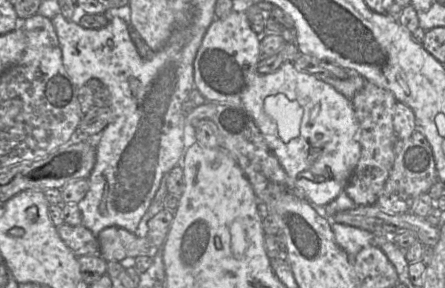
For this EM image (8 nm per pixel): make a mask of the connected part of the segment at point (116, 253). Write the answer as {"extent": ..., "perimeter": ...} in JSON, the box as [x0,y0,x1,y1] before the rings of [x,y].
{"extent":[97,226,159,261],"perimeter":[[[118,226],[104,228],[97,236],[100,255],[107,261],[123,261],[147,255],[154,257],[159,249],[154,247],[146,236],[140,237]]]}

